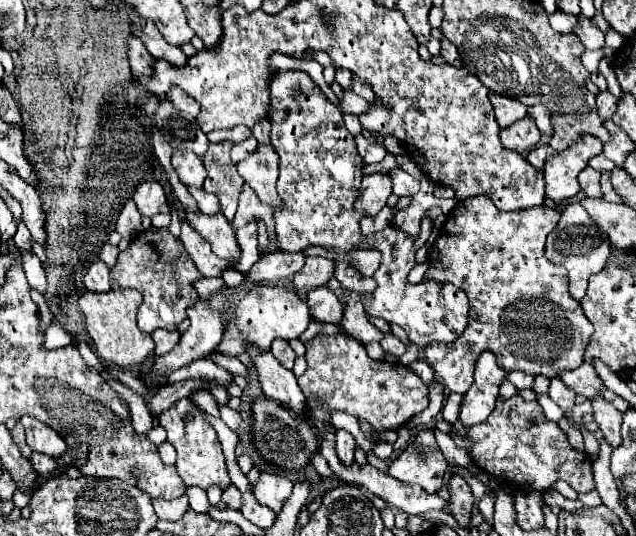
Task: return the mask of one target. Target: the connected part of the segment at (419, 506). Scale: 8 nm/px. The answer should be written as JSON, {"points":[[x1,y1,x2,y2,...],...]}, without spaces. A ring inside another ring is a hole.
{"points":[[327,425,327,435,323,435,325,439,319,441,319,453,327,459,331,471,343,481,343,483,349,483,349,485,357,485,357,487,363,487,367,489,369,493,381,497,383,501,387,501,389,505,393,507,399,507,401,511,409,513,409,515,419,515,419,513,425,513,425,511,431,511,431,509,443,509,445,507,445,499,441,499,439,495,427,495,421,487,415,487,415,485,407,485,407,483,399,483,397,479,391,479,385,471,365,463,365,465,359,465,359,463,353,463,351,467,347,467,345,463,339,463,339,457,335,455,335,429,331,425]]}

